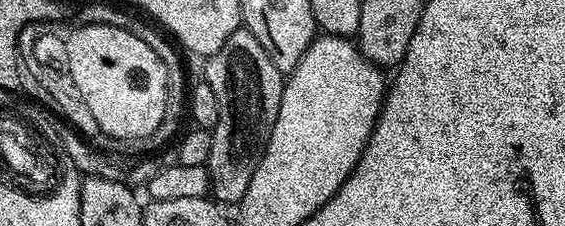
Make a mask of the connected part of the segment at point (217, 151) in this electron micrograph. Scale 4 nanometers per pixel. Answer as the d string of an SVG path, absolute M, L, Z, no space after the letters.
M238 29L223 41L223 49L219 49L214 55L204 60L205 75L203 81L215 93L215 101L219 101L219 121L211 128L211 153L209 154L209 189L212 198L218 204L240 204L241 199L247 193L247 185L251 185L251 177L259 165L259 161L265 156L265 146L271 137L271 129L275 125L275 117L279 113L279 105L283 97L285 79L283 73L273 64L267 49L255 41L255 37L244 29Z

